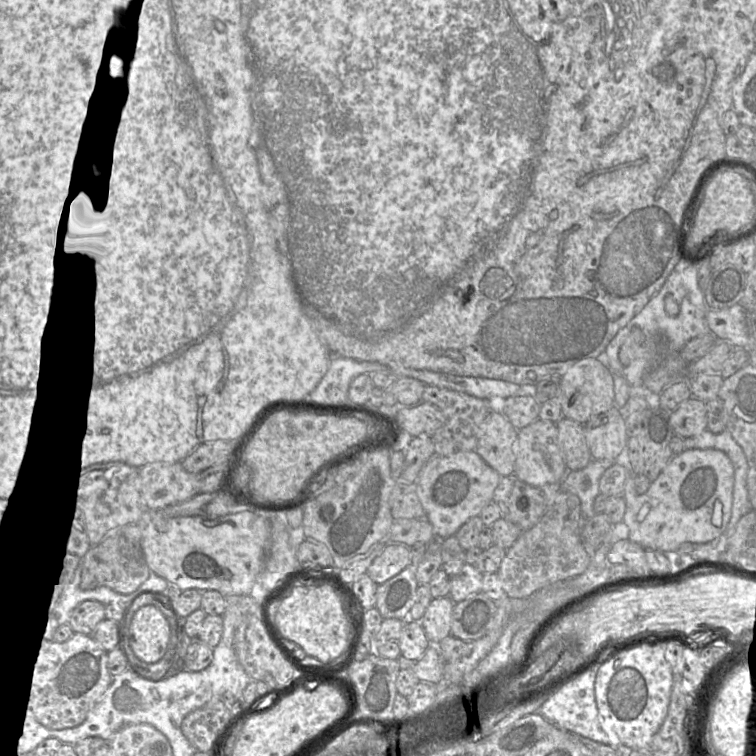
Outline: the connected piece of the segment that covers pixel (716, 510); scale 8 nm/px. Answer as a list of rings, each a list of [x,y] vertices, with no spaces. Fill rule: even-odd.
[[[690,449],[674,455],[644,494],[637,493],[634,475],[629,468],[623,493],[626,510],[622,523],[628,527],[630,541],[644,549],[675,554],[683,543],[705,544],[724,533],[731,518],[734,486],[734,467],[724,452],[717,449]]]

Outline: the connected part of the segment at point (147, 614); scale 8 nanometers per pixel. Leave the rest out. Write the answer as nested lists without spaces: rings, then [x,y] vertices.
[[[142,606],[132,615],[128,640],[132,652],[140,661],[156,663],[168,648],[170,623],[155,606]]]

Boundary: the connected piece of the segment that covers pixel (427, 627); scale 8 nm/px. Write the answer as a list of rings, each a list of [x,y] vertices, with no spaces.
[[[450,597],[433,599],[419,622],[432,645],[438,645],[451,635],[452,612],[455,603]]]

